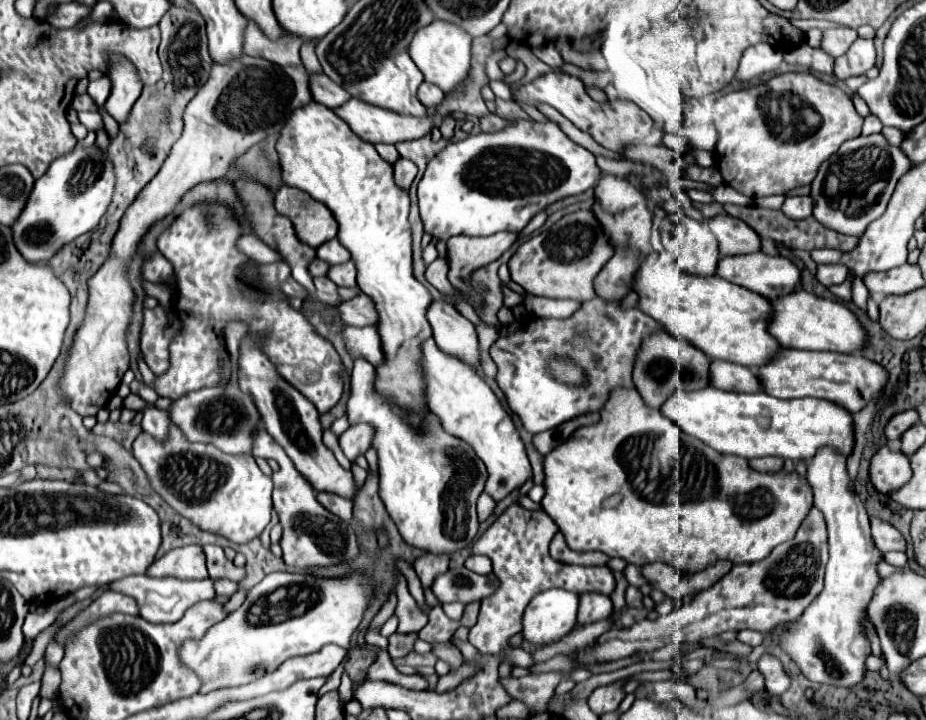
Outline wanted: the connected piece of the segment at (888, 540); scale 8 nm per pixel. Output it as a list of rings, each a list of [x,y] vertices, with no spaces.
[[[870,518],[870,522],[872,522],[874,544],[878,546],[882,554],[892,552],[892,550],[898,550],[898,552],[906,550],[906,540],[894,526],[890,526],[888,522],[882,522],[880,518]]]

